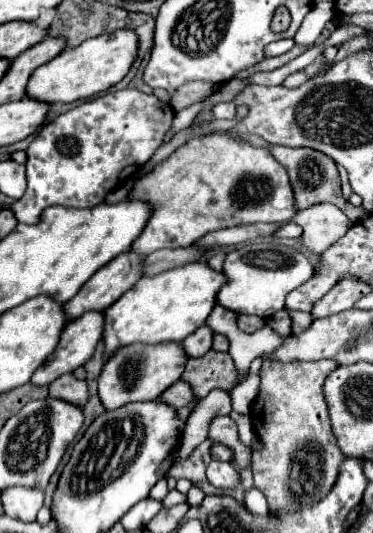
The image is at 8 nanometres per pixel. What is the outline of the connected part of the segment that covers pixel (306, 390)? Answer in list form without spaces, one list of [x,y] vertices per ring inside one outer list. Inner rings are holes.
[[[265,359],[261,365],[261,383],[251,407],[251,419],[263,447],[253,451],[253,479],[273,513],[293,513],[301,505],[313,505],[337,481],[345,455],[341,455],[331,431],[323,395],[323,383],[337,367],[329,359],[291,363]]]

